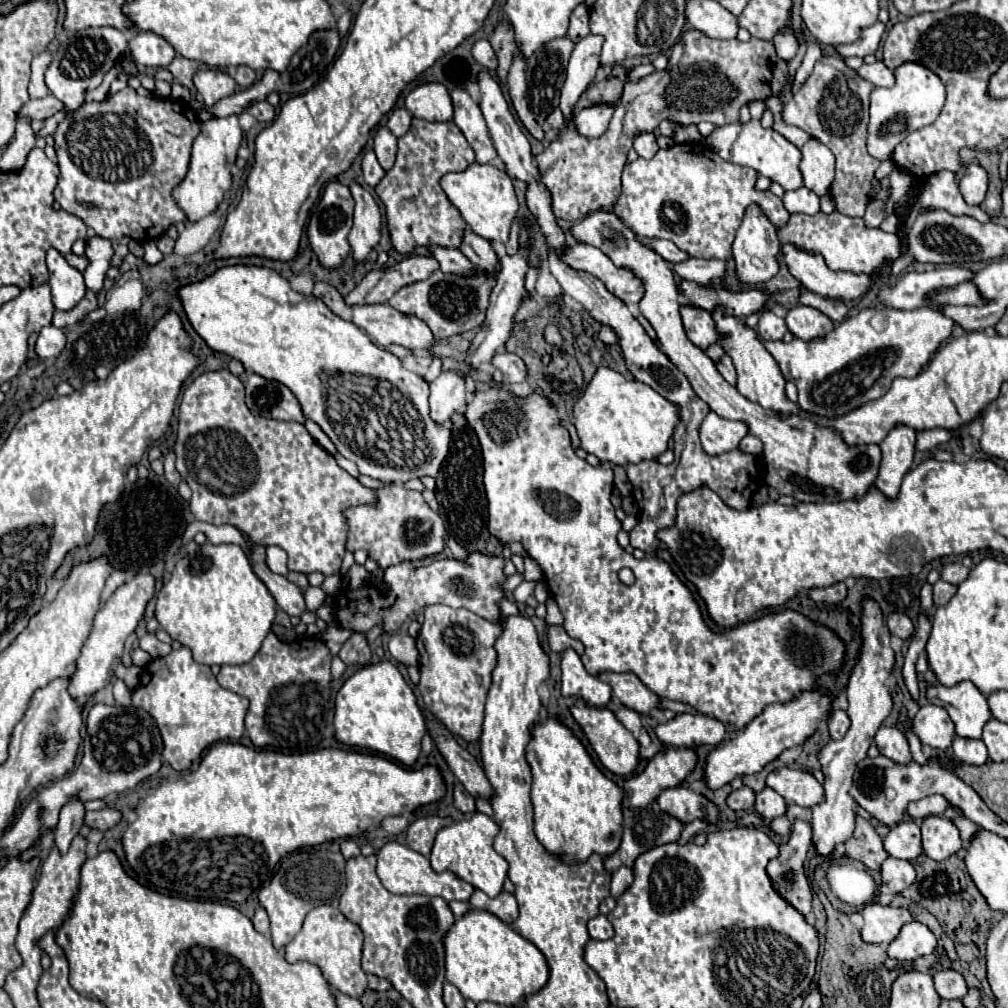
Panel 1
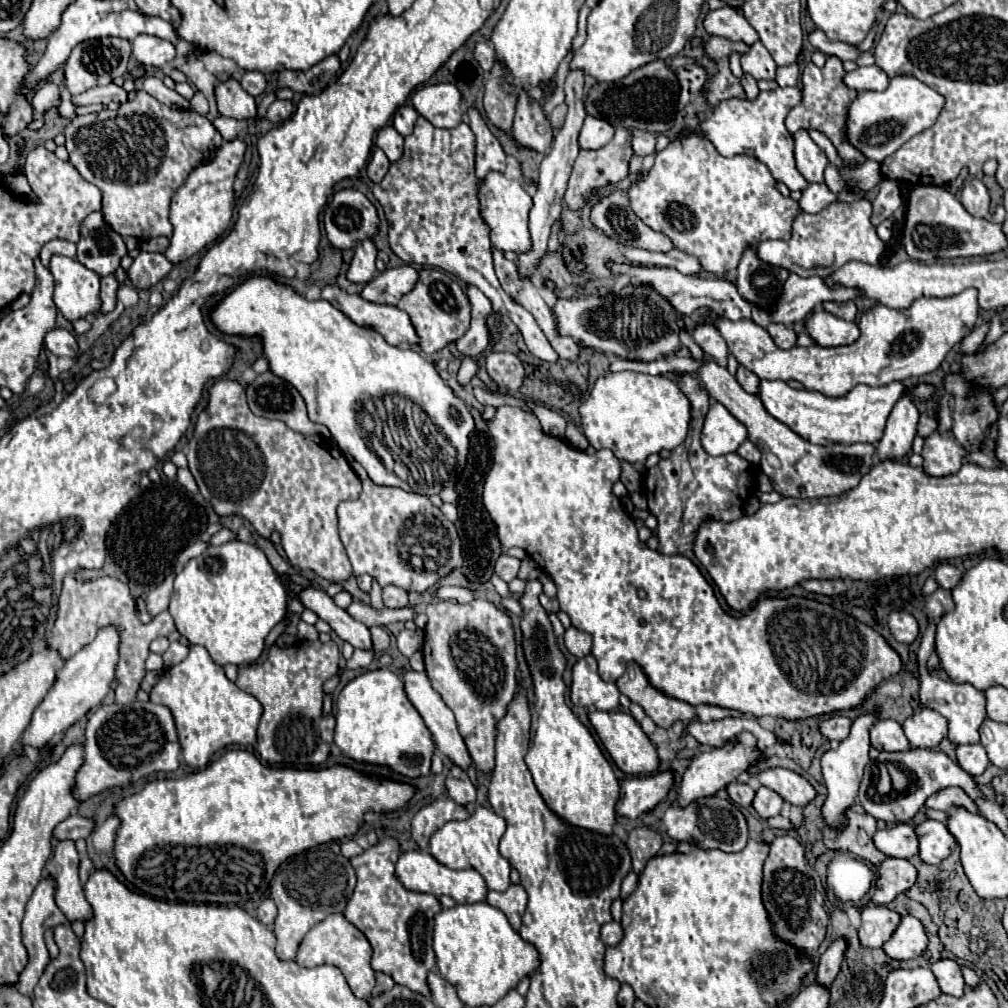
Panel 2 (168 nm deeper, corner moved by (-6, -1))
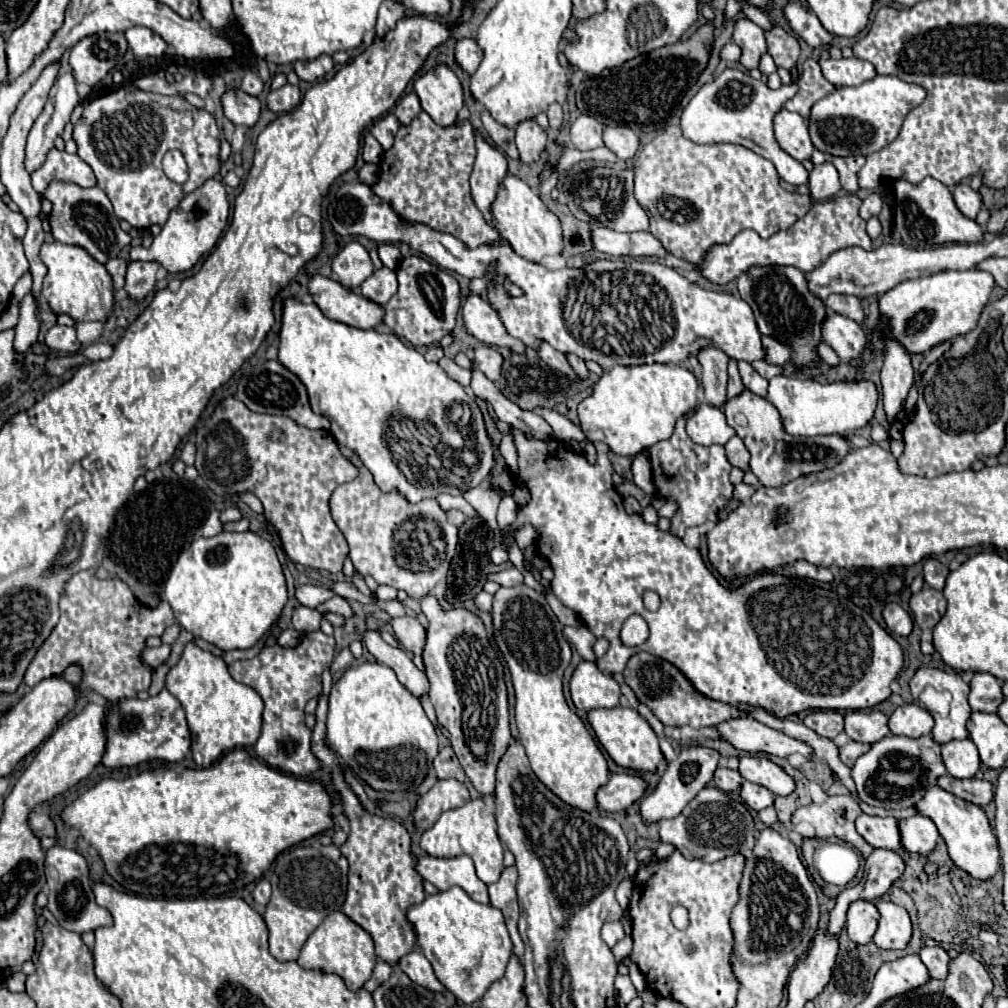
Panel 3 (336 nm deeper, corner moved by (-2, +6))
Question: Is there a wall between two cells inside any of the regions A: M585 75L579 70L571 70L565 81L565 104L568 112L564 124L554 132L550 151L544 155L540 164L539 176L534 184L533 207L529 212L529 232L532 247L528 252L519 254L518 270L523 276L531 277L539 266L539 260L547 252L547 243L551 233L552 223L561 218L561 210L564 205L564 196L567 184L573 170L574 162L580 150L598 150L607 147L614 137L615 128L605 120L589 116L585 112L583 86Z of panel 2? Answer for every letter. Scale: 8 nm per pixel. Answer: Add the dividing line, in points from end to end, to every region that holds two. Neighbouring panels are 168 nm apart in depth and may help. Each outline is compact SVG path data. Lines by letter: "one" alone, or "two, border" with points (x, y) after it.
A: two, border (587, 115), (583, 119), (577, 136), (578, 145), (581, 148)

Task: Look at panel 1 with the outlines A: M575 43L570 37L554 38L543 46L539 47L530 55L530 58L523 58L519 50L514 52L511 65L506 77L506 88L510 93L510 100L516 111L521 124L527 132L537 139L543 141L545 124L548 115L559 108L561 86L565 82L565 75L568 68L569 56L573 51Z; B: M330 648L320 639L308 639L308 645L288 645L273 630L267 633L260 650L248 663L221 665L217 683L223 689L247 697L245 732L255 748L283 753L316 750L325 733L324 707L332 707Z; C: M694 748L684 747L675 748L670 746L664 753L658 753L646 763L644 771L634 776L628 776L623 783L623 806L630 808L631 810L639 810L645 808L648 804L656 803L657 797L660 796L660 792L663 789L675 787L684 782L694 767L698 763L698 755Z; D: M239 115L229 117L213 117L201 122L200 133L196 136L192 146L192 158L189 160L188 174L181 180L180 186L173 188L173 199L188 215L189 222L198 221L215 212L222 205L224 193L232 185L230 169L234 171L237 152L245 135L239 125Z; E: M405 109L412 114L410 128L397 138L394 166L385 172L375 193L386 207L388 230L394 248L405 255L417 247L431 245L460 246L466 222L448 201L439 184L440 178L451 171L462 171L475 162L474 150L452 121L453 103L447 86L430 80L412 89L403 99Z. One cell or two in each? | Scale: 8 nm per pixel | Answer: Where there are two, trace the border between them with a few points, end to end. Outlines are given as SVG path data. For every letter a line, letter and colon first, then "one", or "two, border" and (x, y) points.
A: one
B: one
C: one
D: one
E: two, border (413, 118), (430, 121), (451, 120)

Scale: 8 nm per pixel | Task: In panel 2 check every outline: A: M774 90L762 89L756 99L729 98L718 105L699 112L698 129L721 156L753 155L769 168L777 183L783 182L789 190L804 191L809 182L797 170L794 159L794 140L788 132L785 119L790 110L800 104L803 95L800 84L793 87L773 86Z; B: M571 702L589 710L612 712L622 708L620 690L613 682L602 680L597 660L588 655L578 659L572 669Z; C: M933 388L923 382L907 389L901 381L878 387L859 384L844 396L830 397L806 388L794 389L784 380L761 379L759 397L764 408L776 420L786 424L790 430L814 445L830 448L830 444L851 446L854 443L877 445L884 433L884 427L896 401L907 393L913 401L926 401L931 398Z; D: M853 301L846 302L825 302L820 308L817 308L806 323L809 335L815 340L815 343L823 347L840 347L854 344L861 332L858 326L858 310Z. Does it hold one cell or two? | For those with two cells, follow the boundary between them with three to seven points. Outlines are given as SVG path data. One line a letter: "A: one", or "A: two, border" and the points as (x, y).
A: one
B: one
C: one
D: two, border (820, 308), (833, 313), (841, 319), (856, 321)

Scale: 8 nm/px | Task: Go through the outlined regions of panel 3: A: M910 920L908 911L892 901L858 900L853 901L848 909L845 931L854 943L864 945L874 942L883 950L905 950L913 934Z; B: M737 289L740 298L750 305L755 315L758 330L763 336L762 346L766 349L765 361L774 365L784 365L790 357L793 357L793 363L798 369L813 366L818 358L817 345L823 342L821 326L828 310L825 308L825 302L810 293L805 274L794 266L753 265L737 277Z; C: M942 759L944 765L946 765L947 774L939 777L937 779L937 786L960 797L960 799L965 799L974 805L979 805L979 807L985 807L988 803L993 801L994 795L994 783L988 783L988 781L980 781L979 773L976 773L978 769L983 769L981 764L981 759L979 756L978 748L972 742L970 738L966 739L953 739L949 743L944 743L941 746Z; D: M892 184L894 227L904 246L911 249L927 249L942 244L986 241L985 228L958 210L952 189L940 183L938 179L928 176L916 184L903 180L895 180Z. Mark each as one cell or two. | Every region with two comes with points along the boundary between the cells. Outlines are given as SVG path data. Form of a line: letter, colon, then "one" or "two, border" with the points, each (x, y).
A: two, border (875, 901), (879, 918), (877, 920), (877, 928), (873, 934), (873, 941)
B: two, border (762, 335), (769, 334), (786, 343), (792, 350), (793, 356)
C: two, border (947, 774), (949, 773), (957, 778), (978, 776)
D: one

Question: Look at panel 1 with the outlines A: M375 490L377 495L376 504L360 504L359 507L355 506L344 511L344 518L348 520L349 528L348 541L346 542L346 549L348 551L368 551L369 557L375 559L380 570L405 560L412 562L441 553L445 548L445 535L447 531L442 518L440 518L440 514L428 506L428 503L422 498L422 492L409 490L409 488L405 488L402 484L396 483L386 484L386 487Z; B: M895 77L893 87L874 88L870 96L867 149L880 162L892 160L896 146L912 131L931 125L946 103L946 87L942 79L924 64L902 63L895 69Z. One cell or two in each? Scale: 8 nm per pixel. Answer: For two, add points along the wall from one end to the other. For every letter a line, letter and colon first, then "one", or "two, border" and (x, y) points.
A: one
B: one

